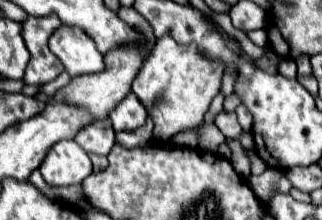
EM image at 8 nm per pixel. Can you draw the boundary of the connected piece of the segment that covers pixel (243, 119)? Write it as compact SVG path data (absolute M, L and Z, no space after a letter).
M239 105L236 110L238 122L244 131L250 131L252 127L253 117L244 105Z

